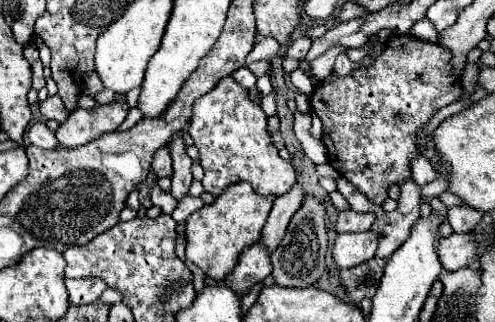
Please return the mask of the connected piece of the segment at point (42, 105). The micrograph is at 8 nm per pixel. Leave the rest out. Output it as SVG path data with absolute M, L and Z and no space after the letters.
M55 94L55 96L49 96L47 100L39 102L39 110L41 114L47 118L47 120L57 120L57 122L63 122L69 112L65 112L65 106L61 102L61 98Z

